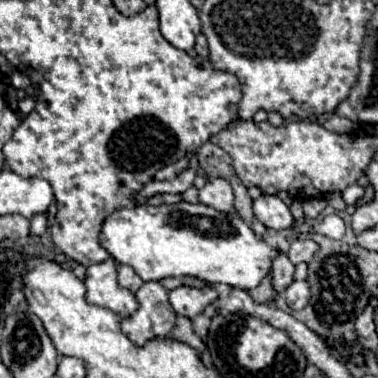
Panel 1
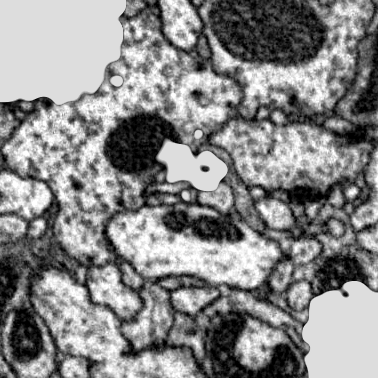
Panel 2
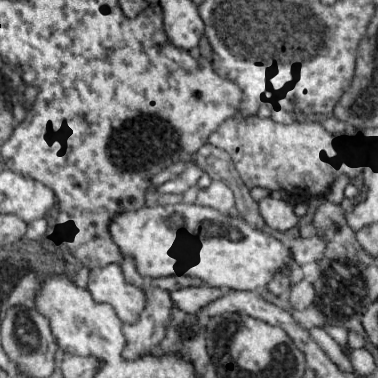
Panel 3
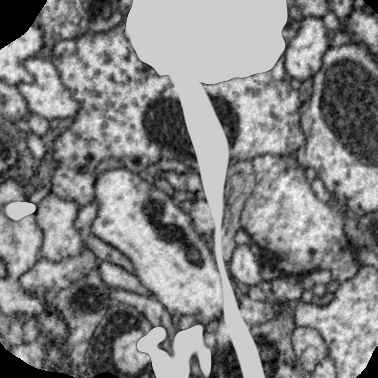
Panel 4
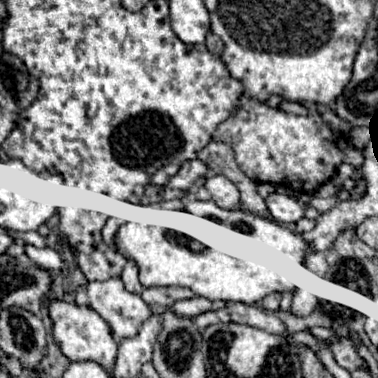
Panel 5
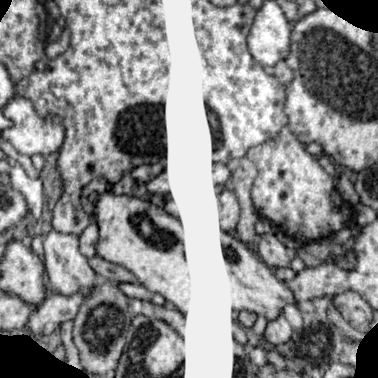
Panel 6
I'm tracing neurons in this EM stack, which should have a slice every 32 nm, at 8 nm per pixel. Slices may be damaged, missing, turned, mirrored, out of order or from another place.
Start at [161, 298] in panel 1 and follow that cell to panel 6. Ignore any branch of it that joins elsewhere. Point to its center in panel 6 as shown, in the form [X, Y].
[45, 321]

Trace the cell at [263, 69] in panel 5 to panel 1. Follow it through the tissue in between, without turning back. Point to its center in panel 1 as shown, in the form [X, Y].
[299, 58]

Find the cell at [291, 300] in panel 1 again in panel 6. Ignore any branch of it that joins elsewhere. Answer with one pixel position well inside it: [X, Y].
[280, 332]

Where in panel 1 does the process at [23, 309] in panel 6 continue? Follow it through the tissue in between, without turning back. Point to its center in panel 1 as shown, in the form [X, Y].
[72, 371]

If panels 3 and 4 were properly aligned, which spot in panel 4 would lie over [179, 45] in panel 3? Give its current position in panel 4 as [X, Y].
[287, 67]

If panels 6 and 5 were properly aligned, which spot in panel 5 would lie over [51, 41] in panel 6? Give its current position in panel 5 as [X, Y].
[20, 90]

